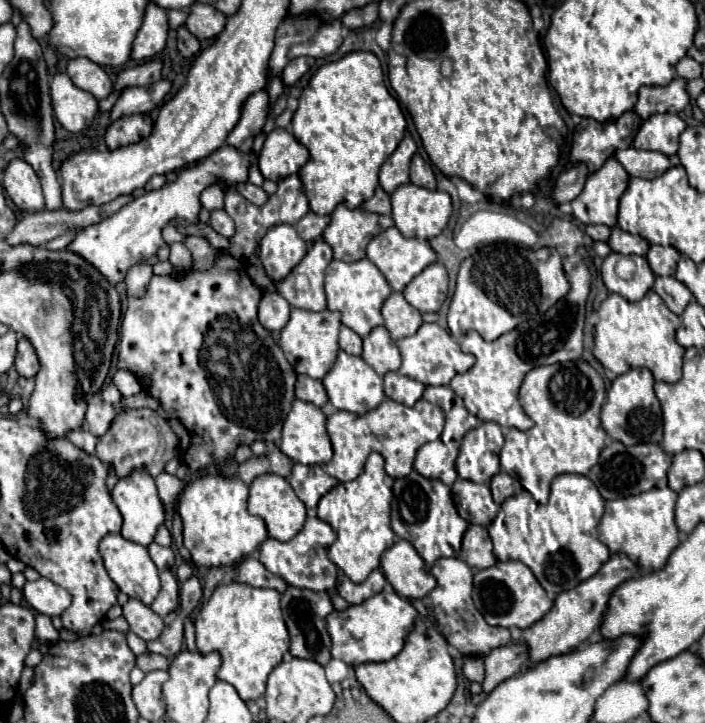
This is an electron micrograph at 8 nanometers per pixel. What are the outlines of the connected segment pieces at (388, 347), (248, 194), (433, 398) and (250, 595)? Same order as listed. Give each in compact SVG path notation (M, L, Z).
M376 326L364 338L364 352L362 358L368 366L372 366L380 376L386 372L394 372L400 368L400 352L394 340L390 338L384 326Z
M250 182L232 186L232 188L236 188L248 202L252 202L252 204L256 204L256 206L262 206L262 204L268 200L268 194L266 194L260 186L254 186L254 184L250 184Z
M426 386L424 390L424 398L432 404L438 404L444 412L448 412L452 408L452 400L454 400L454 392L448 386Z
M222 582L212 596L202 602L194 616L198 652L212 650L222 654L218 678L232 684L242 700L256 700L266 692L266 680L290 648L288 628L282 618L280 592L270 588L254 588L242 582Z

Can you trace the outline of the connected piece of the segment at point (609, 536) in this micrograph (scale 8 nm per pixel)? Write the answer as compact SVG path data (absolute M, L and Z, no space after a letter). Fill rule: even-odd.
M654 488L630 498L618 498L606 502L604 516L598 524L600 540L610 548L610 552L626 552L632 562L640 566L642 572L660 570L670 552L680 544L678 528L674 522L674 506L678 494L666 488Z

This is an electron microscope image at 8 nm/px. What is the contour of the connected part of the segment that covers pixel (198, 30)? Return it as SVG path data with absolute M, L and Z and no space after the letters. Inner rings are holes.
M196 2L190 6L190 16L186 20L186 28L198 38L198 40L212 40L216 38L226 26L226 16L218 12L212 4L200 4Z

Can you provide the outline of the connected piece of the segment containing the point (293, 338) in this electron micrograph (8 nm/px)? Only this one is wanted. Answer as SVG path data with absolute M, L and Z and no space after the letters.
M292 310L288 324L282 328L280 348L286 354L286 360L292 364L296 374L308 374L310 378L324 378L326 372L334 366L338 356L338 330L340 314L332 310L312 312L312 310Z

